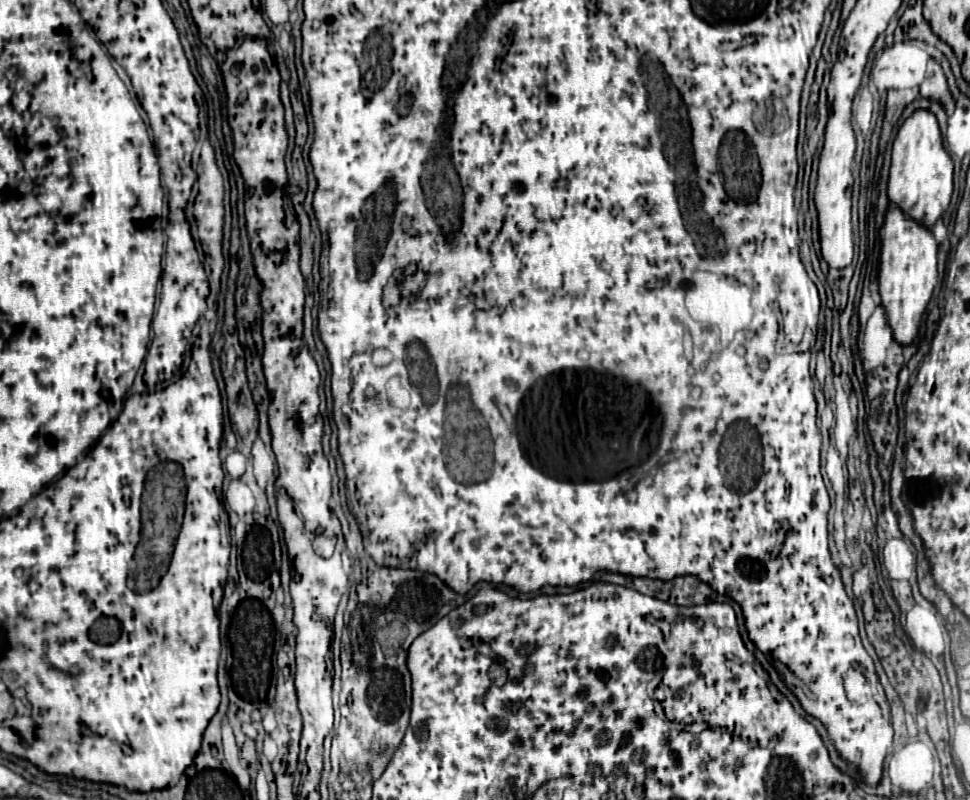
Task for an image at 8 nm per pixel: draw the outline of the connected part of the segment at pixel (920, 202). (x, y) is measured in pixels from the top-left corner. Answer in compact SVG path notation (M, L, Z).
M917 108L897 132L897 138L893 142L893 160L887 194L893 204L901 206L905 214L921 218L925 226L933 226L951 202L953 158L943 144L937 116L929 108Z

